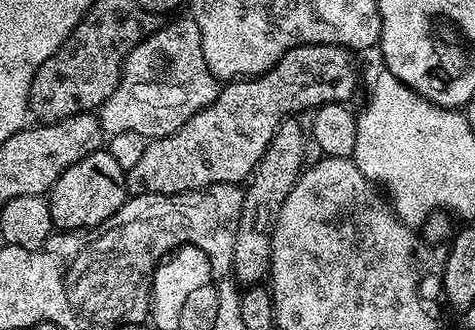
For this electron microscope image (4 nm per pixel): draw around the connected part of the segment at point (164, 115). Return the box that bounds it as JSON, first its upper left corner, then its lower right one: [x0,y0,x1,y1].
[99,16,219,140]

